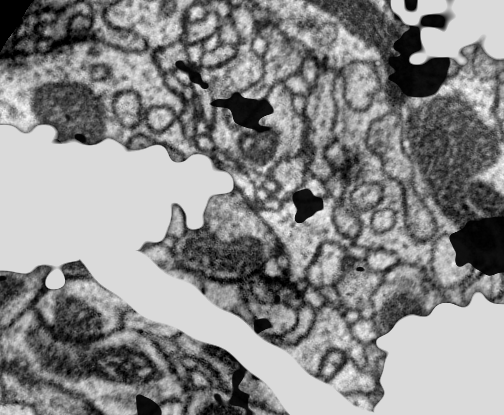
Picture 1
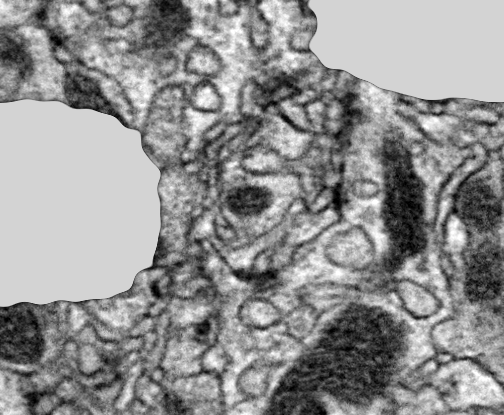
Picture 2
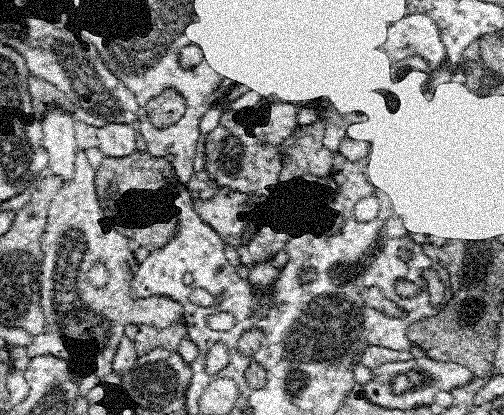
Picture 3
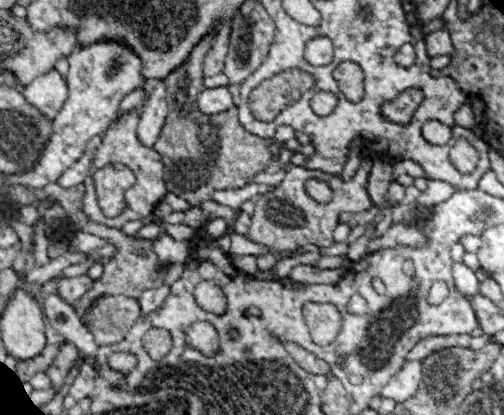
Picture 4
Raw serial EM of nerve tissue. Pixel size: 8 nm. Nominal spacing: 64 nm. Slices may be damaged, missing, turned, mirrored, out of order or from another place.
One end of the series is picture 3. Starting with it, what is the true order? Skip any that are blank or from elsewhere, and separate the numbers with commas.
3, 1, 2, 4

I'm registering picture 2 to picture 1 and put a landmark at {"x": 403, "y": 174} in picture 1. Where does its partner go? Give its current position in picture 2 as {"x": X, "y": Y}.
{"x": 295, "y": 332}

